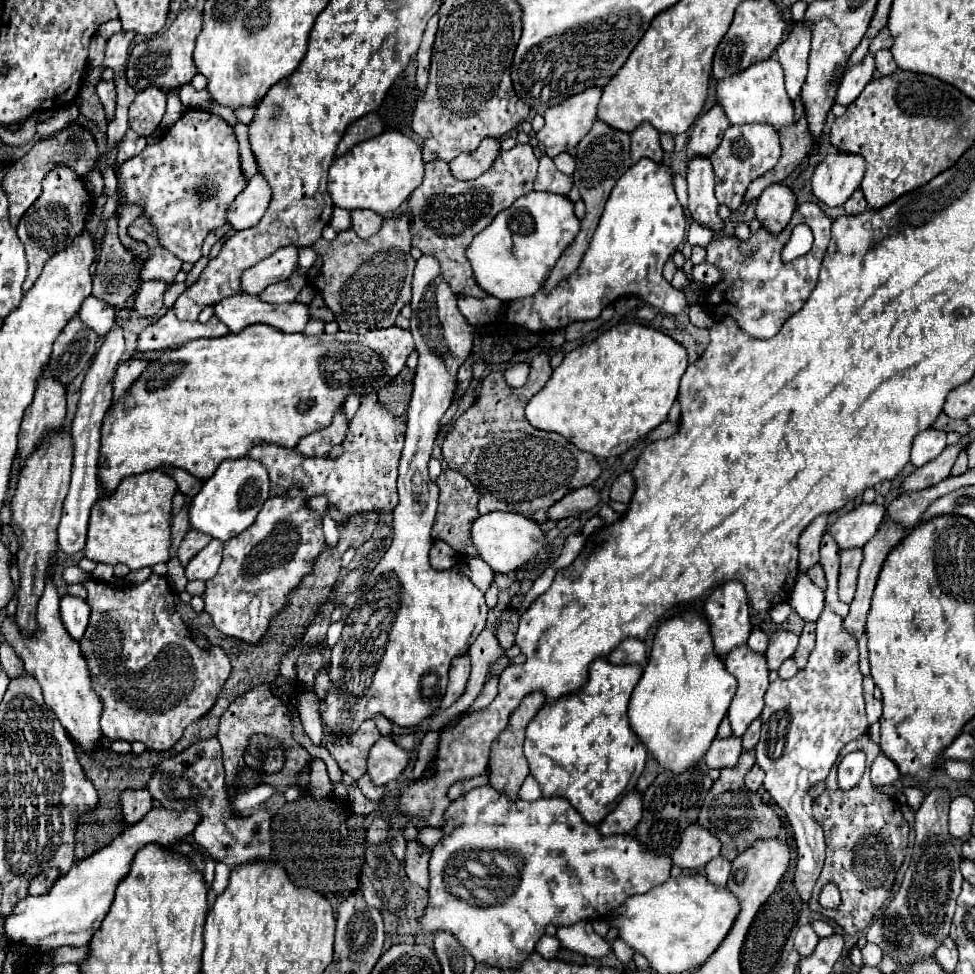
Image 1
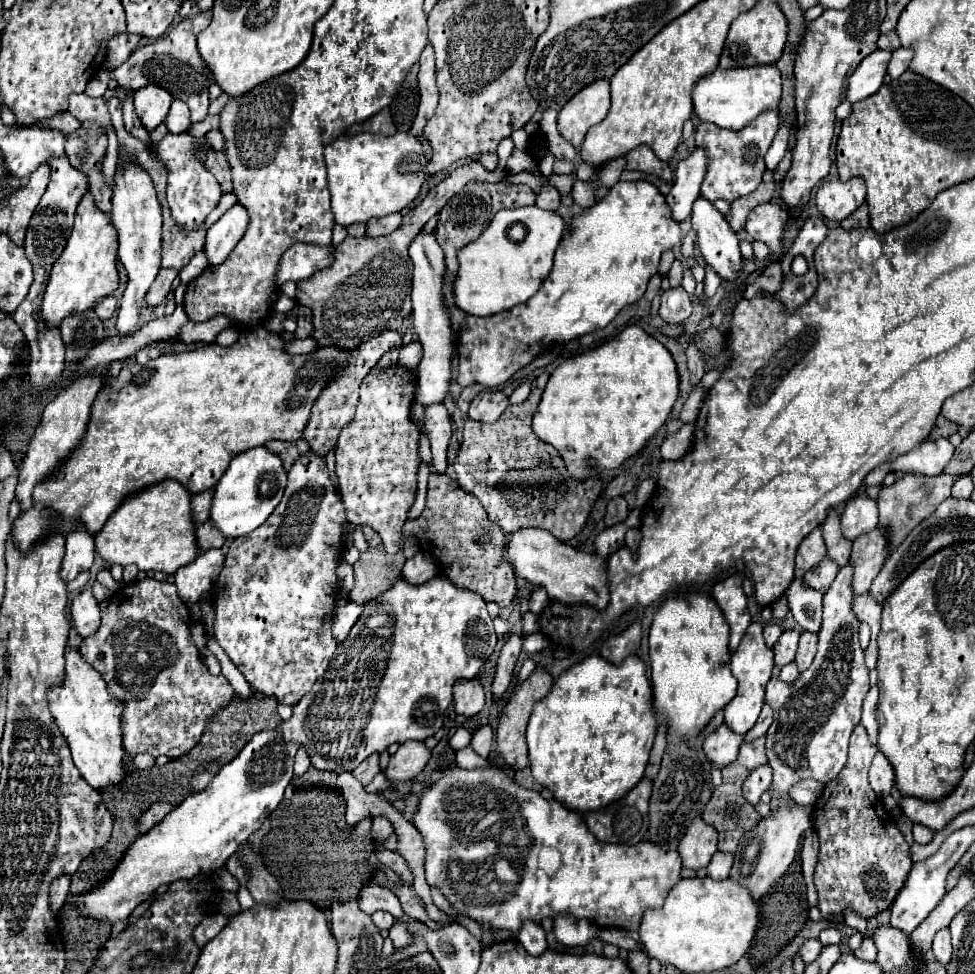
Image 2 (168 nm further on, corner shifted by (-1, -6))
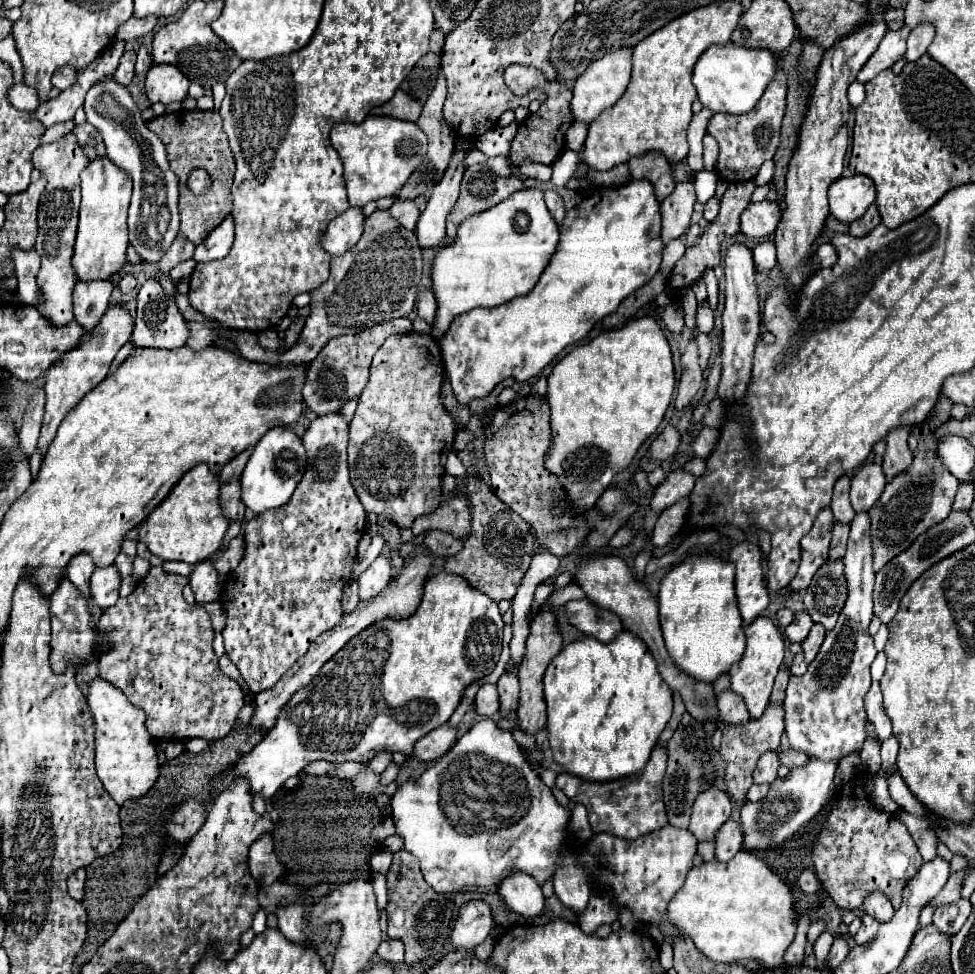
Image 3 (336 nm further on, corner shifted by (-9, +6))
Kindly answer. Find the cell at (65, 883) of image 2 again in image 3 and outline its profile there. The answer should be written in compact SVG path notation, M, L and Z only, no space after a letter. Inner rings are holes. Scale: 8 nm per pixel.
M78 869L76 873L70 875L70 879L68 879L68 893L70 893L72 899L82 901L82 897L84 897L84 881L86 881L86 871L84 869Z

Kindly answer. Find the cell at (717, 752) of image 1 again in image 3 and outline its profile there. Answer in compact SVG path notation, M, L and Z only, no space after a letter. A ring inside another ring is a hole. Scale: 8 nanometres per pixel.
M732 689L718 695L718 709L724 725L742 725L750 717L744 699L738 697L738 693L734 693Z

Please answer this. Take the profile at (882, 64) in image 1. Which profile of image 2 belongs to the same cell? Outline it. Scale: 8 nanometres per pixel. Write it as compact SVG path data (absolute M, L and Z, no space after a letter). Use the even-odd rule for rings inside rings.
M906 47L896 49L896 51L892 53L890 63L888 63L888 75L890 75L892 79L898 79L898 77L908 69L912 55L914 55L914 51L910 51L910 49L906 49Z

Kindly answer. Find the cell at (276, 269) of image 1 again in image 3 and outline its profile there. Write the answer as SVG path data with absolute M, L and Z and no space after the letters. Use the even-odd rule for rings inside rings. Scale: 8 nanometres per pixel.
M350 207L348 211L344 211L336 219L332 219L326 235L322 237L322 247L332 257L344 255L344 251L348 251L350 247L354 247L358 243L362 231L364 231L362 207Z

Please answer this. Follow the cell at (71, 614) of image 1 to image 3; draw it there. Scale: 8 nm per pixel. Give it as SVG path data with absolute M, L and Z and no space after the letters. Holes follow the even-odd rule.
M108 565L108 567L96 567L96 571L92 573L92 581L90 581L90 591L92 591L92 603L106 609L112 607L118 601L118 593L120 593L120 571L116 569L116 565Z

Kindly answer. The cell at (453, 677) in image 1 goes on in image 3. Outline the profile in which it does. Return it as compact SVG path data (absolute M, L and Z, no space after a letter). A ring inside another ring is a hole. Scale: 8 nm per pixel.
M484 683L476 695L476 711L482 717L492 717L498 713L498 709L500 709L500 697L498 697L496 685Z

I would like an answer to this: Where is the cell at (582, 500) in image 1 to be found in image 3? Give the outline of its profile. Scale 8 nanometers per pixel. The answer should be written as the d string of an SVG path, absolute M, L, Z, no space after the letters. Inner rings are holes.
M666 425L664 431L656 437L656 441L650 445L646 457L650 457L650 459L668 459L678 449L680 437L682 437L682 431L678 427Z

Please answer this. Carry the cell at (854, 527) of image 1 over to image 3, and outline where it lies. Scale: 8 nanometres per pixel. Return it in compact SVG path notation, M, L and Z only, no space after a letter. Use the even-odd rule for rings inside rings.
M868 463L856 469L850 483L850 501L854 511L868 511L880 499L884 485L886 477L880 465Z

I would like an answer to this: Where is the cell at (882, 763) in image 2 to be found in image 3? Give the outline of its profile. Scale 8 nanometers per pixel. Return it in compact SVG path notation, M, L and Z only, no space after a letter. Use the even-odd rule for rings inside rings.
M890 737L882 743L882 767L892 769L896 765L896 755L898 755L898 741L896 737Z

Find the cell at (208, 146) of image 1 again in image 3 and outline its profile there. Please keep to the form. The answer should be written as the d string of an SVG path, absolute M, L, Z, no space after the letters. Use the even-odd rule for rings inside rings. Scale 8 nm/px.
M194 169L194 171L190 173L188 185L192 187L192 191L194 191L196 195L200 195L202 191L206 191L206 187L210 187L210 177L206 175L204 169Z

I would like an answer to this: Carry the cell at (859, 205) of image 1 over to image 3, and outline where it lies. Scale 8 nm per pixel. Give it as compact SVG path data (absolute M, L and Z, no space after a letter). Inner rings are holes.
M872 205L862 219L858 219L858 221L854 221L854 223L850 225L850 235L852 235L852 237L864 237L864 235L868 235L874 227L878 227L880 223L882 223L882 221L880 221L878 209Z

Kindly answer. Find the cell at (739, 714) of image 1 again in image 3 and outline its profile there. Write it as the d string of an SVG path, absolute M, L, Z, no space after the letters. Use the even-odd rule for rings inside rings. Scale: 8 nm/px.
M758 617L746 627L746 649L742 659L730 667L730 679L732 679L734 693L744 697L750 717L760 717L766 705L770 703L774 677L780 665L784 663L784 651L786 651L784 635L780 627L774 625L774 621L770 621L768 617Z

